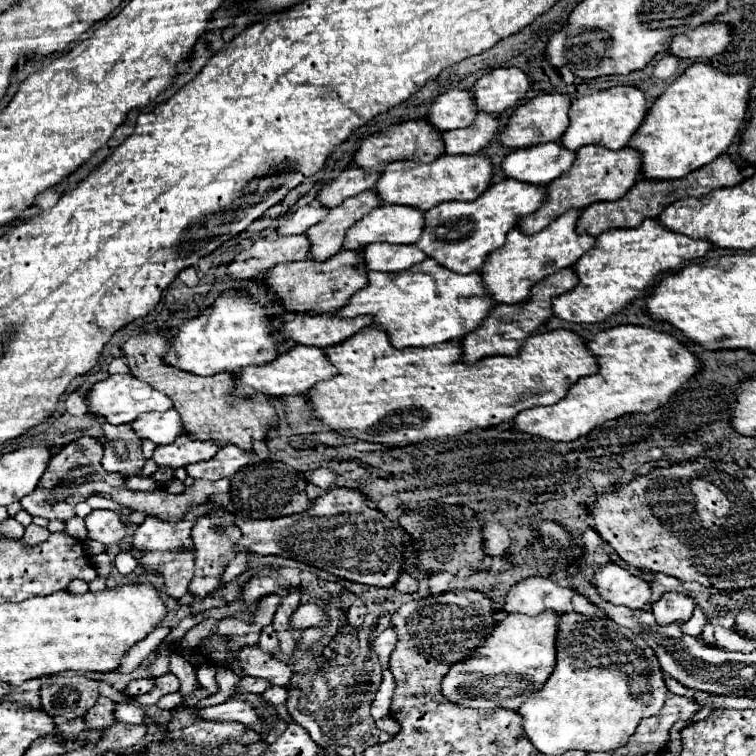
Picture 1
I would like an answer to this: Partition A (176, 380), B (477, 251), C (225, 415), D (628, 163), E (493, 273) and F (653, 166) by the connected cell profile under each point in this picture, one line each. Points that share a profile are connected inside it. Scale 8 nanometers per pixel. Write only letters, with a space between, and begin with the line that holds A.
A C
B
D
E
F

